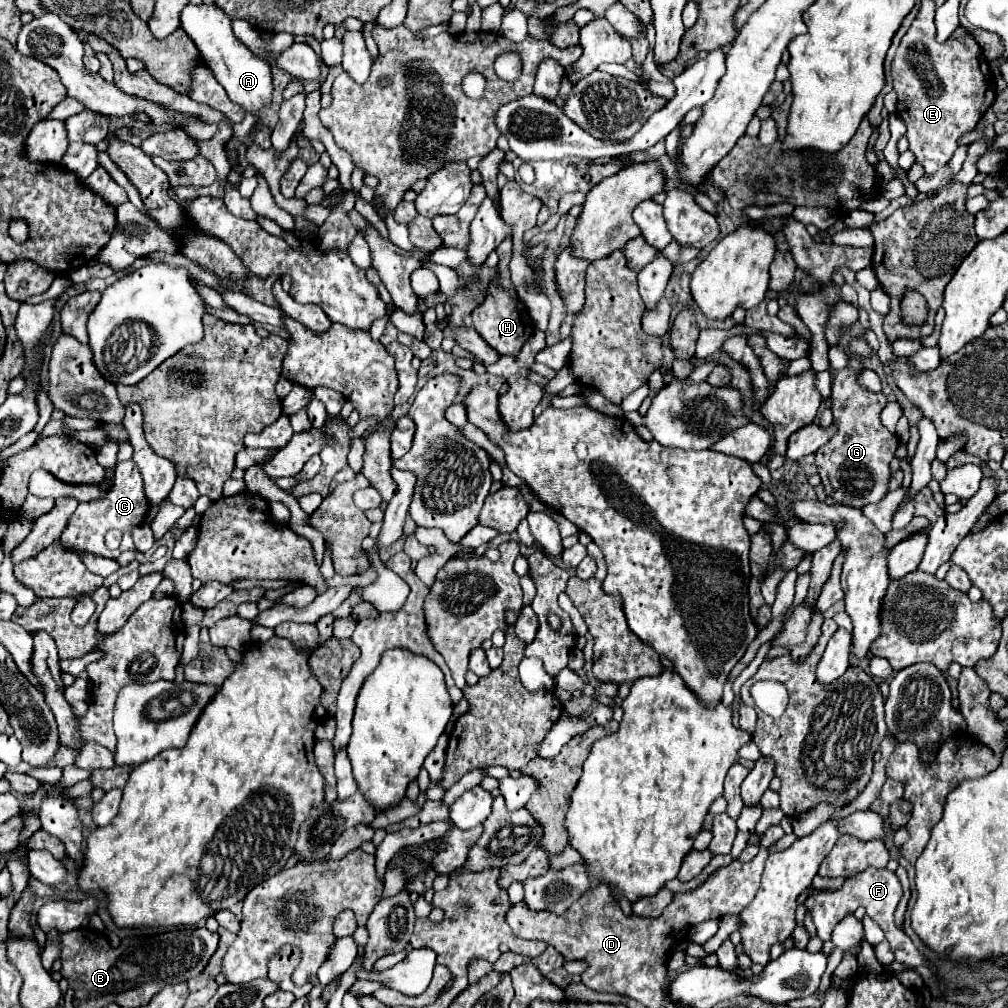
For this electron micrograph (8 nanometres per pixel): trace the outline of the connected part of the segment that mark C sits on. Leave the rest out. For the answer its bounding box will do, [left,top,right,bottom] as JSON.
[62,459,150,561]

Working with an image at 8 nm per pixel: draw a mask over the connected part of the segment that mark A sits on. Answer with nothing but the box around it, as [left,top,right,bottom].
[180,5,272,115]

